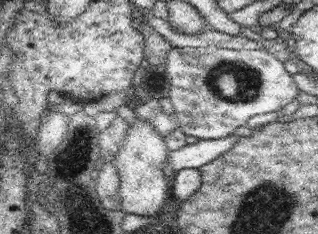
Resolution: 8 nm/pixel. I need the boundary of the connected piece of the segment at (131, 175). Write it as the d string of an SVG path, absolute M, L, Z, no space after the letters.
M136 117L134 125L129 125L124 143L113 161L120 177L122 211L146 217L154 216L161 211L171 199L170 182L166 180L163 171L168 159L169 149L164 137L148 121Z

